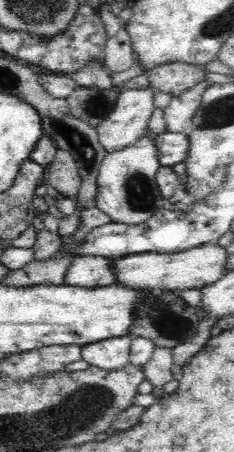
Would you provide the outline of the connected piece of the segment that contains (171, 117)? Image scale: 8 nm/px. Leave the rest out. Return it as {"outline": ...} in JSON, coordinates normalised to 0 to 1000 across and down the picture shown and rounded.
{"outline":[[[855,179],[816,195],[774,201],[769,208],[735,212],[718,235],[701,241],[718,292],[799,290],[803,272],[863,232],[863,215],[880,197],[906,186],[893,179]]]}

